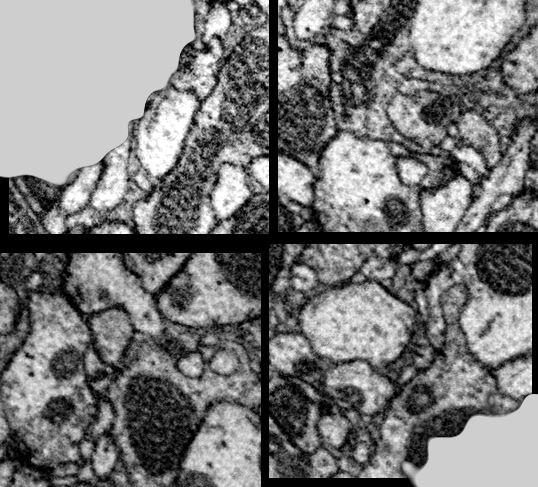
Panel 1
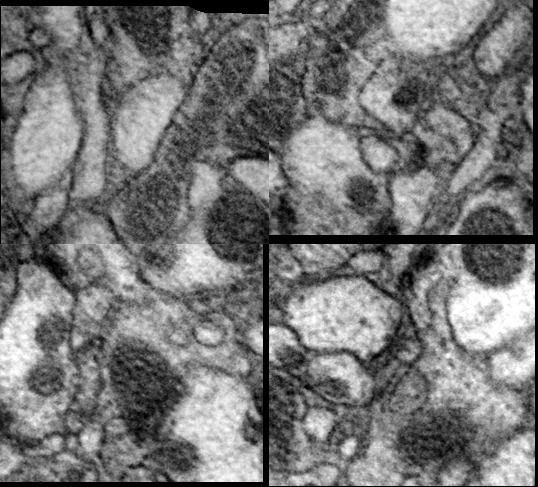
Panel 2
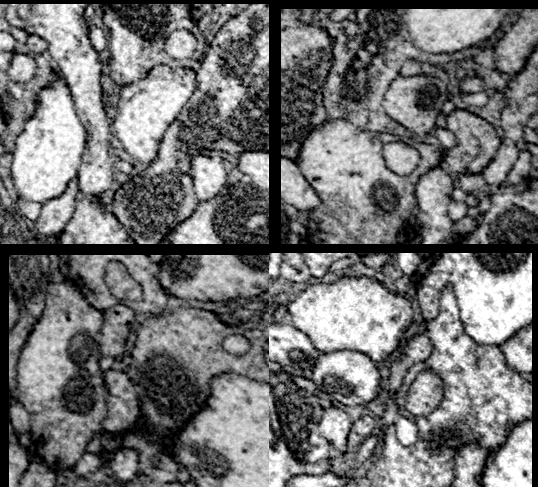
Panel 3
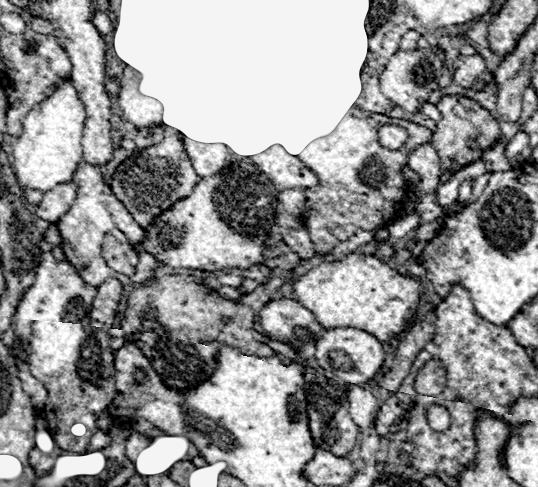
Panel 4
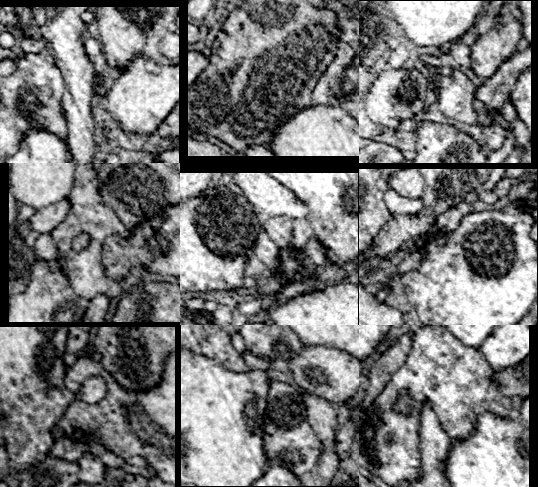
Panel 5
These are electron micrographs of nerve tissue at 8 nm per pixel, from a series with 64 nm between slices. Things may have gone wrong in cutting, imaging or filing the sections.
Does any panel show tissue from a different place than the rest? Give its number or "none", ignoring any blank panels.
none

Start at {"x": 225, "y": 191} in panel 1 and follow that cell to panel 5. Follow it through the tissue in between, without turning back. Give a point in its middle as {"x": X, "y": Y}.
{"x": 190, "y": 178}

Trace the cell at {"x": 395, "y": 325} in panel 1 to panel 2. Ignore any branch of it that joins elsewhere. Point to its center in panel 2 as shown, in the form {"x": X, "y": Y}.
{"x": 339, "y": 314}

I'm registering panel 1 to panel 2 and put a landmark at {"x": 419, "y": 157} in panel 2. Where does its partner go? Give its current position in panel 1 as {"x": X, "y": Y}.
{"x": 448, "y": 169}

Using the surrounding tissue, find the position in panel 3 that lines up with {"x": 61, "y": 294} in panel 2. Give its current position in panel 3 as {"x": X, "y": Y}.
{"x": 89, "y": 313}

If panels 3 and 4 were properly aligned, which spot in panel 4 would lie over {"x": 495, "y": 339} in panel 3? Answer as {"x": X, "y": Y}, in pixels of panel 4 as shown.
{"x": 503, "y": 320}

